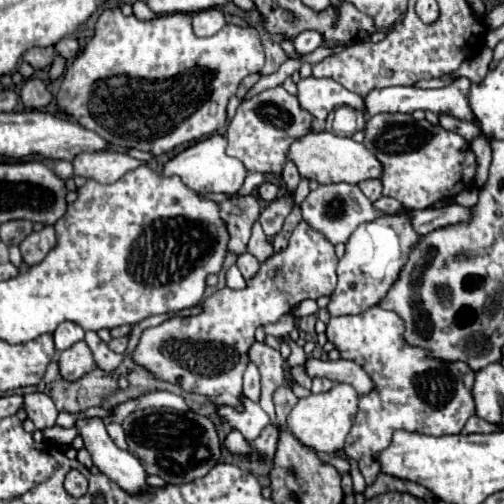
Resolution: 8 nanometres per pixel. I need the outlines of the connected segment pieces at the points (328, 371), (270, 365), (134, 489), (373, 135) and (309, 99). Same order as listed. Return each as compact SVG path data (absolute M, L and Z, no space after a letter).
M308 357L304 367L306 367L306 373L310 379L326 377L334 383L348 383L358 391L358 395L366 395L374 387L374 383L364 373L364 369L360 365L356 365L354 361L346 361L346 359L322 361L316 357Z
M254 343L248 351L248 357L262 373L262 393L260 393L258 403L270 415L270 419L274 419L272 395L280 385L284 385L284 359L280 351L264 343Z
M78 417L76 429L84 439L84 447L92 455L94 465L104 475L128 493L140 493L148 487L142 463L130 451L122 451L114 445L100 417Z
M380 113L374 115L366 121L364 127L364 145L372 155L384 165L384 173L380 177L384 195L394 197L402 203L404 209L428 209L436 201L450 201L454 199L460 191L464 191L476 177L476 157L474 151L470 149L470 143L454 133L446 131L440 125L432 125L426 119L416 121L412 115L402 115L402 113Z
M316 77L300 79L298 101L300 107L312 113L312 117L318 121L326 121L328 113L338 105L350 105L364 111L364 103L360 95L344 89L334 79L316 79Z

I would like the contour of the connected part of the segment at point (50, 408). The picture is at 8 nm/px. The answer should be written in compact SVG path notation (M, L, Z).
M28 393L24 395L24 411L28 415L28 419L36 425L36 429L46 429L46 427L54 427L56 423L56 407L52 403L52 399L44 393Z

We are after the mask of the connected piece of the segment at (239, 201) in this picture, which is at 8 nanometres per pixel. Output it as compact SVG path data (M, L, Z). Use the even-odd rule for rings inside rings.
M234 195L230 199L224 199L218 203L220 217L226 223L226 229L230 233L228 241L228 253L244 253L246 243L252 233L252 225L256 223L260 215L260 203L256 195Z

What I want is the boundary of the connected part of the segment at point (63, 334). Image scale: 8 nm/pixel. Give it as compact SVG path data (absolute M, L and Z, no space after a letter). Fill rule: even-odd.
M70 321L60 323L58 329L54 331L54 347L58 351L68 349L70 345L74 345L76 341L82 341L82 339L84 339L84 329L76 323L70 323Z

